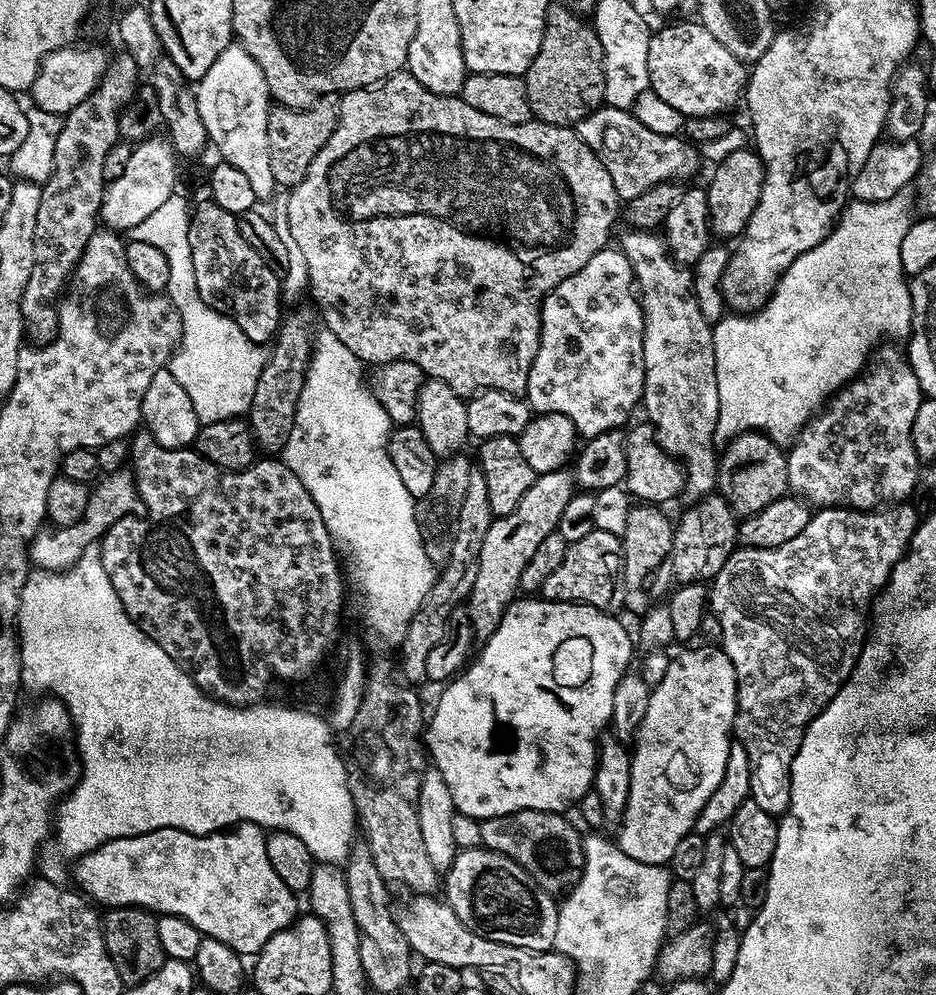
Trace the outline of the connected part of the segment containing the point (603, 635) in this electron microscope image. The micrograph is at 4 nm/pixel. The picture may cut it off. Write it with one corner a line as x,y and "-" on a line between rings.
517,598
512,601
512,604
504,612
502,622
498,626
498,630
494,630
494,634
489,640
483,641
484,648
478,655
453,679
451,682
443,685
444,693
436,700
436,709
430,712
430,719
426,724
426,748
430,753
431,763
442,774
442,778
446,778
446,786
450,786
450,798
454,798
454,806
457,813
461,816
469,816
475,820
489,820
495,816
505,816
511,812
521,812
522,810
542,810
543,812
559,812
567,813
568,807
579,805
580,799
593,787
596,779
596,753
598,751
598,741
601,739
602,733
600,728
607,729
612,719
612,699
614,698
614,690
618,686
620,679
629,671
628,663
632,660
632,644
634,648
634,640
628,637
628,632
622,625
616,621
617,617
610,612
603,612
589,604
563,604
560,600
546,600
543,598

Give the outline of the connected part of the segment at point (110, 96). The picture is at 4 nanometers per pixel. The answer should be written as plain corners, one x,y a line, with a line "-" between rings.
127,54
113,55
98,86
74,110
63,117
61,133
54,145
53,172
42,184
38,202
38,222
34,226
34,266
30,282
22,298
24,330
37,345
48,343
60,326
57,301
82,258
90,238
98,231
100,203
106,181
102,166
106,154
121,139
120,113
136,97
138,81
142,76
136,59

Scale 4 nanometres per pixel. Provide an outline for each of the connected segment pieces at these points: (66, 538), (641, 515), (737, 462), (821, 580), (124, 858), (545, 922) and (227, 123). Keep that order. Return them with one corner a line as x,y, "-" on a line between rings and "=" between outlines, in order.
131,471
112,472
104,480
104,492
89,495
86,514
69,528
45,527
30,545
30,560
40,570
63,570
73,567
86,546
97,543
114,522
133,515
141,507
140,492
136,489
136,477
=
637,503
629,510
626,530
622,537
624,545
624,608
643,614
652,605
663,601
673,583
671,570
671,542
673,521
663,516
659,507
=
743,432
727,441
723,448
716,465
716,488
737,517
752,516
789,491
785,449
765,432
=
896,502
875,510
820,508
813,511
806,530
798,538
790,538
773,548
737,547
710,581
710,612
720,623
718,640
730,662
734,662
734,736
748,751
750,798
766,814
779,818
787,812
792,759
804,731
854,670
866,636
870,609
916,532
918,515
910,505
=
241,820
239,824
234,824
231,828
226,828
222,832
211,832
209,836
195,836
177,828
163,828
162,830
154,830
137,836
114,838
110,842
98,846
98,850
79,857
75,864
76,869
72,872
73,878
76,879
77,885
75,884
75,887
89,901
95,902
97,905
104,904
103,906
108,908
146,908
153,914
181,916
189,920
204,936
218,938
218,942
226,942
226,946
230,946
244,958
255,957
260,949
266,946
266,942
270,942
270,938
274,934
278,934
283,928
289,928
293,920
297,919
298,916
298,911
296,912
297,893
292,892
286,886
286,882
278,876
274,866
270,864
270,854
266,852
265,829
261,828
259,824
253,824
251,820
=
483,846
459,849
450,870
443,877
442,892
445,892
443,895
446,897
446,903
452,907
454,914
458,914
460,921
478,935
494,942
506,942
510,946
522,946
535,952
553,951
558,930
557,901
553,893
547,892
542,885
534,882
532,875
506,854
491,852
=
233,42
226,50
222,50
222,54
218,54
218,58
214,58
214,66
206,70
206,74
195,85
194,93
211,147
220,151
219,159
223,163
246,174
257,201
264,202
272,191
277,191
278,185
270,170
270,149
266,143
270,97
266,78
262,78
262,66
250,58
243,44

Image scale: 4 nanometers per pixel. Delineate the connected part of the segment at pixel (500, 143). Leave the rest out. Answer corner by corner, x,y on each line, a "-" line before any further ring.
406,70
387,76
371,88
359,88
340,96
340,123
334,134
330,134
330,142
318,150
314,162
310,162
310,170
306,170
306,178
287,196
287,235
295,251
296,248
300,251
299,259
308,271
308,288
316,298
318,312
320,307
323,327
335,334
338,342
365,365
379,366
395,360
414,362
425,377
446,382
450,390
465,398
486,388
519,397
527,393
530,366
534,354
538,354
540,308
545,298
554,286
582,270
582,266
609,243
608,235
622,208
606,166
602,166
594,150
576,135
575,127
547,124
535,118
521,124
503,124
498,118
490,118
490,114
482,114
482,110
474,110
474,106
459,96
439,96
426,90
426,86

